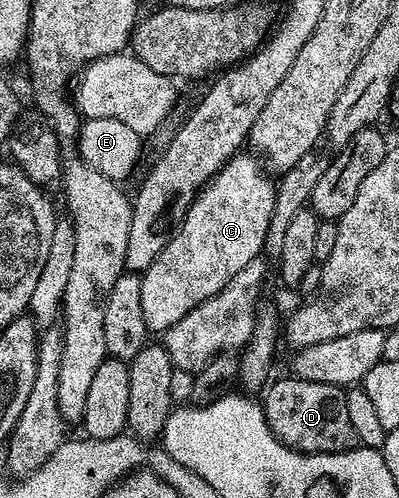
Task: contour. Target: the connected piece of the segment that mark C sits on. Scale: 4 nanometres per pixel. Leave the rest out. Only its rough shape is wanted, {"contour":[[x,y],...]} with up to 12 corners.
{"contour":[[251,153],[190,204],[140,279],[149,331],[261,257],[277,183]]}

